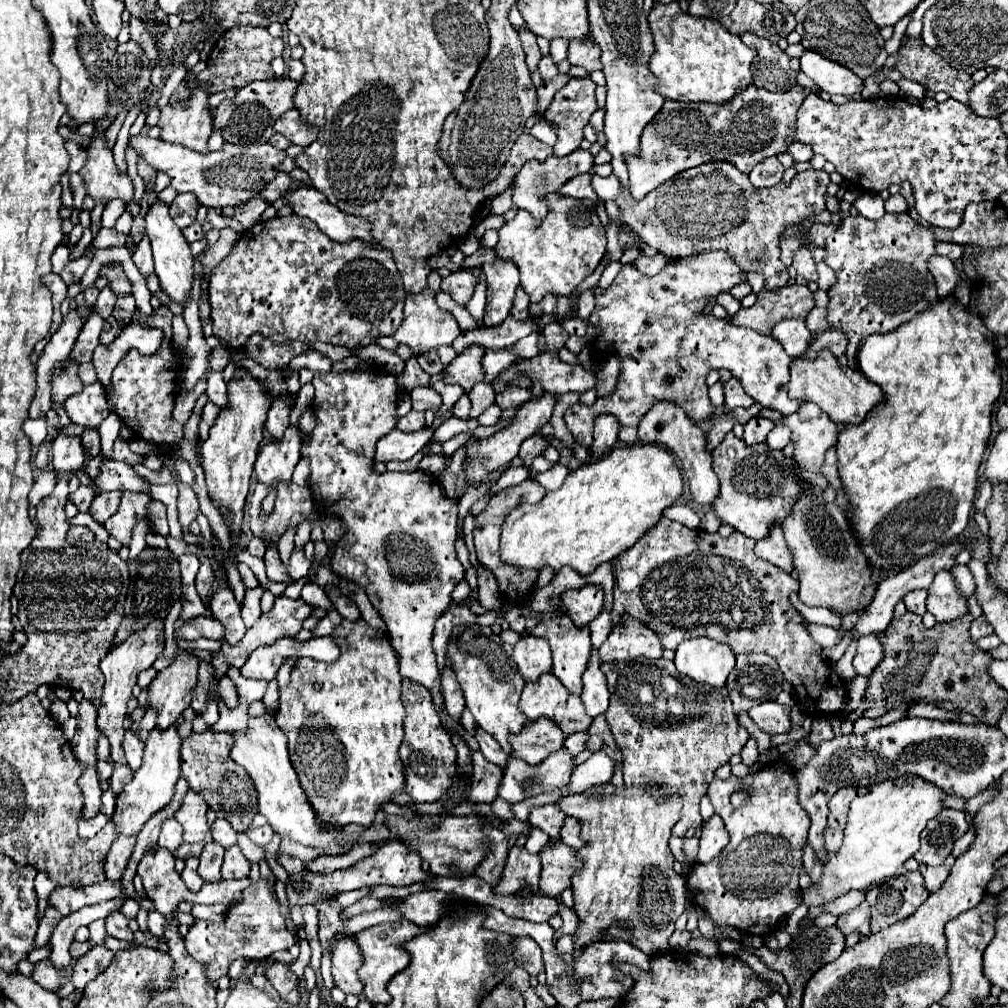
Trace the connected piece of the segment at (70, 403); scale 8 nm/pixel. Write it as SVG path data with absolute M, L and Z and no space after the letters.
M101 382L87 384L79 394L73 394L65 402L65 412L69 414L71 422L97 428L109 414L109 402Z

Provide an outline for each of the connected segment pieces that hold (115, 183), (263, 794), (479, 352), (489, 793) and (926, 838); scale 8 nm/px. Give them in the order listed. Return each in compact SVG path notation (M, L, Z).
M99 136L87 148L87 162L79 170L85 182L87 196L97 204L107 204L115 198L129 204L133 200L133 184L127 174L119 174L113 162L113 152L105 146L105 138Z
M271 714L249 718L247 732L233 732L233 748L231 748L231 760L245 768L245 772L251 776L255 788L257 788L257 806L259 812L269 820L271 828L277 830L281 836L289 836L295 842L305 842L311 848L321 848L327 854L335 856L339 846L335 844L335 838L339 838L343 832L335 830L323 830L317 822L317 816L307 802L305 792L301 790L299 778L291 766L291 760L287 756L287 736L277 728L275 718Z
M479 344L469 346L461 356L457 356L457 358L443 370L445 380L463 386L466 393L470 392L473 386L475 386L477 382L481 382L483 376L485 376L483 366L481 366L483 356L485 356L485 348L483 348L483 346L479 346Z
M473 752L473 782L469 788L469 802L491 804L497 798L503 770L483 758L481 752Z
M943 808L941 816L935 816L921 832L921 848L913 856L919 864L939 866L951 854L955 840L969 830L969 822L963 810Z

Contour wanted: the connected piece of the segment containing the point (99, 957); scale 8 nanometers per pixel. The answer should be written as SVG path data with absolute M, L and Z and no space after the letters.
M93 946L85 956L81 956L73 970L71 970L71 984L75 990L83 990L87 982L97 978L113 960L113 952L107 950L105 946Z

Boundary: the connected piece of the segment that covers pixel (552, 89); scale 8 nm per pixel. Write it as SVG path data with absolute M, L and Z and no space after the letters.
M557 74L553 80L543 82L543 84L537 88L539 105L537 114L539 114L539 116L544 114L548 105L551 103L553 96L555 96L555 92L559 92L567 82L569 82L569 76L567 76L567 74Z

